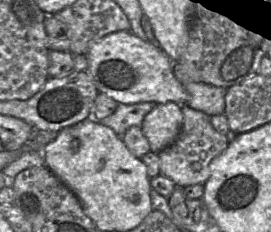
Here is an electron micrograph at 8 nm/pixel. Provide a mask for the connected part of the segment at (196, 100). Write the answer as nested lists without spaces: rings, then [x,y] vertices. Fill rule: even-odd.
[[[204,83],[184,84],[187,102],[184,105],[201,111],[208,116],[224,114],[226,90]]]

